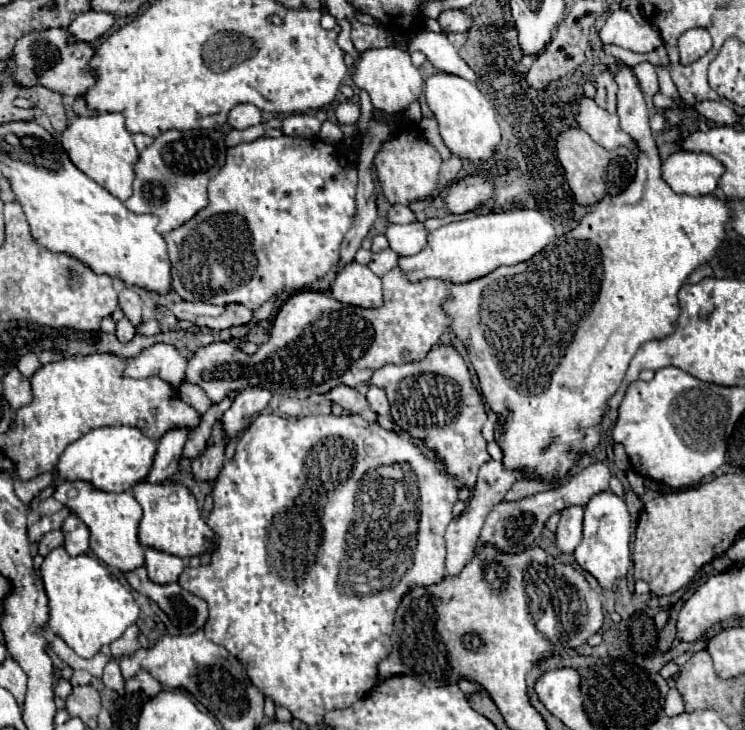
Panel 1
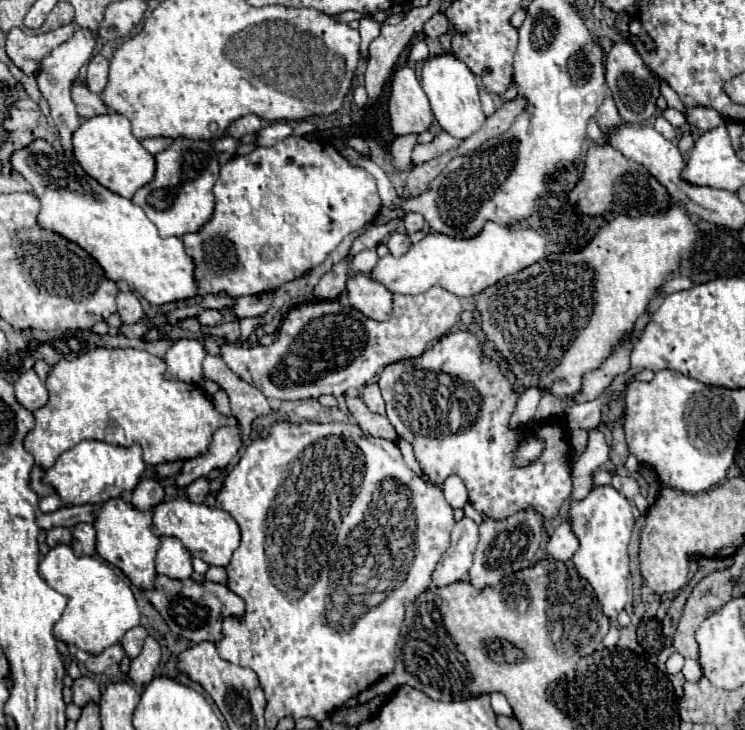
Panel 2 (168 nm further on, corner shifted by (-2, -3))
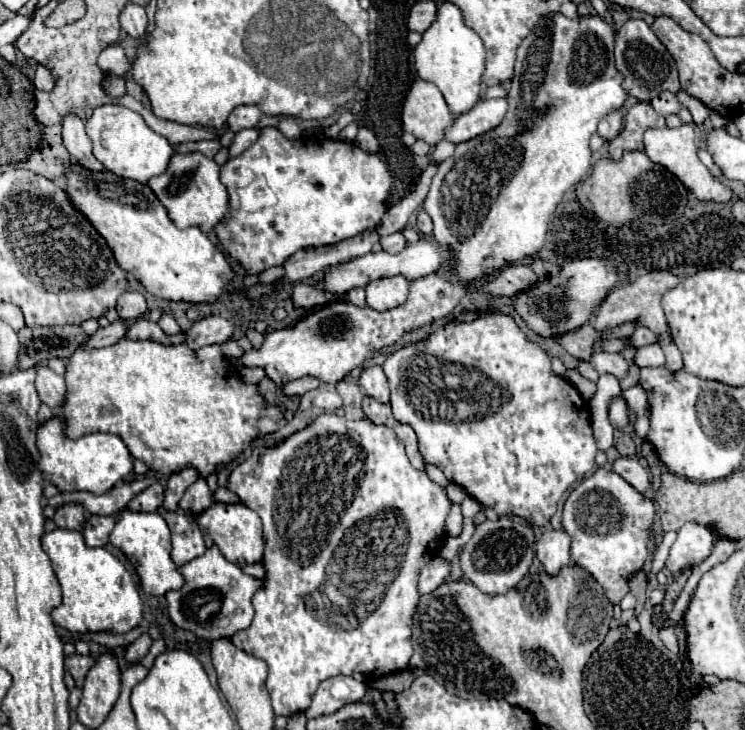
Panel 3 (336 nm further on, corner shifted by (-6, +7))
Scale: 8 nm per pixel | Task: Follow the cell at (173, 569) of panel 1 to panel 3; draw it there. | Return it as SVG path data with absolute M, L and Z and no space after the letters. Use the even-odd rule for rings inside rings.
M174 511L164 513L166 523L172 531L172 561L182 567L188 561L206 553L206 543L202 539L202 529L186 513Z

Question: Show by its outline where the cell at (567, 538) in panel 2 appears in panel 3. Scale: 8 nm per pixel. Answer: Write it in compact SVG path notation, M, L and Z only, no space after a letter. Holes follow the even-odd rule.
M546 529L536 543L536 557L544 565L548 575L558 575L558 571L570 565L570 537L560 529Z

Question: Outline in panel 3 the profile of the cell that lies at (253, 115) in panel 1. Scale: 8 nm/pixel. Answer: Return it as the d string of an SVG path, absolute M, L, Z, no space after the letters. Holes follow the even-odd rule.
M242 105L242 107L236 107L230 117L228 117L228 129L238 133L242 129L252 129L252 127L258 127L258 121L262 117L262 111L254 105Z

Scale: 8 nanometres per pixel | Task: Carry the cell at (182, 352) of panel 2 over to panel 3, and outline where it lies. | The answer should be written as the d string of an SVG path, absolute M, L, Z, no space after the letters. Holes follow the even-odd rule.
M210 315L206 319L196 321L188 331L186 331L186 345L190 345L190 349L200 349L206 345L214 345L214 343L224 343L228 339L232 339L236 325L230 319L218 317L218 315Z

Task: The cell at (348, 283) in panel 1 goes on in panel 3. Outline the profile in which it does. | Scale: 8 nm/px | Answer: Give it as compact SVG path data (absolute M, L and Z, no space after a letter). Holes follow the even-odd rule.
M404 275L376 279L366 287L366 301L376 311L386 311L402 305L408 297L410 281Z

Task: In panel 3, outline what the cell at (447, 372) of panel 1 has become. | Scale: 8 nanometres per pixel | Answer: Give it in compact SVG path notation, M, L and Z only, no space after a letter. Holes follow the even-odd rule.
M482 315L472 323L446 323L440 329L436 329L430 337L406 345L402 349L398 349L396 353L392 353L386 361L384 361L384 373L388 377L390 389L392 389L392 413L400 423L410 425L416 435L418 435L418 449L422 453L422 457L426 459L426 463L436 465L440 471L444 471L444 475L448 477L450 483L460 485L470 497L478 499L480 505L484 507L492 507L498 515L508 515L508 517L520 517L524 519L528 525L532 527L546 527L550 523L550 517L556 513L556 505L562 499L564 491L578 479L586 477L586 473L594 471L596 463L596 441L592 435L592 427L590 427L590 409L586 405L586 401L580 397L580 393L576 391L576 387L566 381L560 375L552 373L552 365L550 365L550 355L540 347L540 343L528 339L528 335L514 323L512 317L508 315Z

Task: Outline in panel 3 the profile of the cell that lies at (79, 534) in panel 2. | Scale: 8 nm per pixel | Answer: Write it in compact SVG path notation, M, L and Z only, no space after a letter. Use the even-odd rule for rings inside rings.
M92 515L86 521L84 527L84 539L88 547L104 547L108 543L108 535L112 533L116 525L114 517L100 517L100 515Z

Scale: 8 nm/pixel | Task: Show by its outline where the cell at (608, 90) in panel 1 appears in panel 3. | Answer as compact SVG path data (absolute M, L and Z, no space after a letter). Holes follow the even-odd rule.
M614 111L614 113L606 115L602 119L602 123L598 125L598 135L604 141L612 141L620 131L622 131L622 113L620 111Z

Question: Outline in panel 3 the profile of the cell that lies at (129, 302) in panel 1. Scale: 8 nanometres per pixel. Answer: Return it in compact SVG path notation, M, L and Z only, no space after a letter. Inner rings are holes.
M126 291L126 293L120 295L118 305L116 305L116 311L118 311L118 317L122 321L138 319L138 317L142 317L148 311L146 309L146 299L138 291Z

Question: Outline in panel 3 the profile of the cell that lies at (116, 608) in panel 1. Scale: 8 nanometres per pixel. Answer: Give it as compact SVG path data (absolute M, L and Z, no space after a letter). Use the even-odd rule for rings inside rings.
M54 529L42 535L42 549L48 553L54 573L62 585L62 603L52 609L56 625L86 633L86 631L112 631L128 633L142 619L142 599L126 567L104 547L90 549L80 531Z

